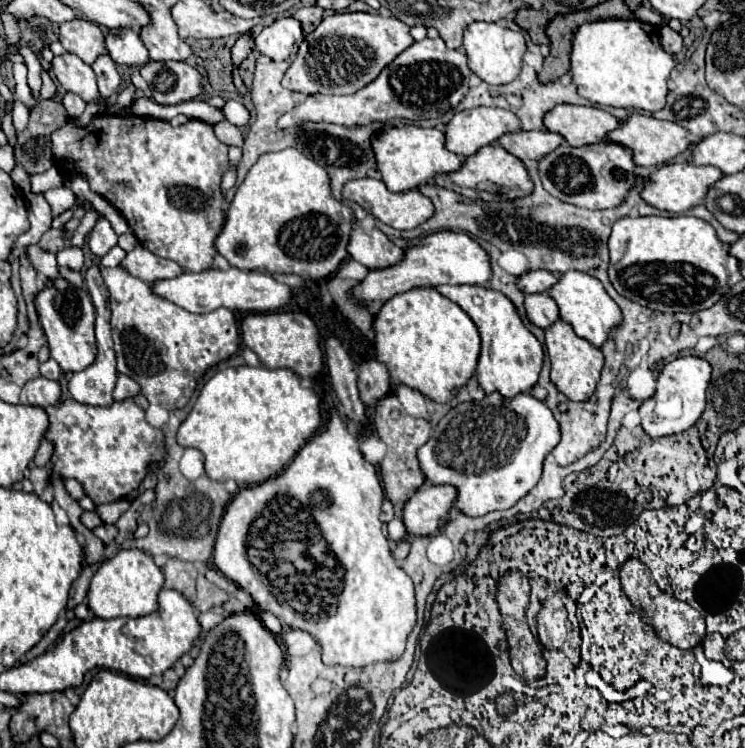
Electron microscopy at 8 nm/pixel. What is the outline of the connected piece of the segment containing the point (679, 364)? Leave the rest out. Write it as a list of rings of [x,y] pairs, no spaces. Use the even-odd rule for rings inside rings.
[[[683,356],[665,364],[665,368],[657,378],[655,396],[645,400],[639,408],[643,430],[649,436],[671,436],[689,430],[705,410],[709,380],[711,380],[711,364],[699,356]]]

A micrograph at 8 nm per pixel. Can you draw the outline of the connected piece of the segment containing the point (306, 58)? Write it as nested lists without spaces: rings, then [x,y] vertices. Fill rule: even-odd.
[[[367,12],[333,14],[323,18],[323,22],[309,36],[305,36],[297,58],[283,78],[283,86],[305,96],[353,94],[373,82],[379,72],[413,42],[415,40],[409,34],[409,26],[393,16],[383,18]]]

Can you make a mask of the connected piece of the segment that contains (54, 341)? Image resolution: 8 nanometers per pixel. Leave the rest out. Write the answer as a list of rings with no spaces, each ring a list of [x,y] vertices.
[[[53,280],[53,286],[45,286],[35,296],[35,306],[41,316],[41,324],[51,348],[51,358],[59,362],[63,372],[81,372],[89,368],[97,358],[95,340],[95,306],[87,290],[73,288],[67,280]]]

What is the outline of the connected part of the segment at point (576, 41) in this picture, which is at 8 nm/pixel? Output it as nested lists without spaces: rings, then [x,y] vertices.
[[[599,20],[579,26],[573,38],[571,76],[579,96],[599,106],[661,110],[675,60],[663,52],[655,26],[639,20]]]

